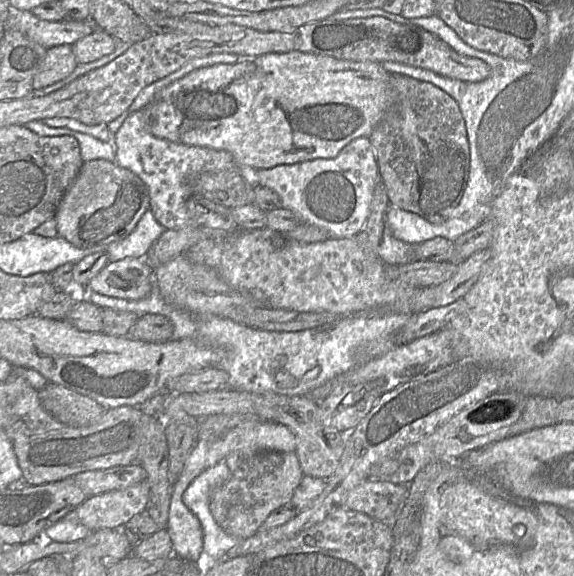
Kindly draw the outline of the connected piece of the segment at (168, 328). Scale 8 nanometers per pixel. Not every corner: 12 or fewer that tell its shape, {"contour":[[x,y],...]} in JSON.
{"contour":[[163,315],[139,316],[128,335],[165,342],[173,334]]}

